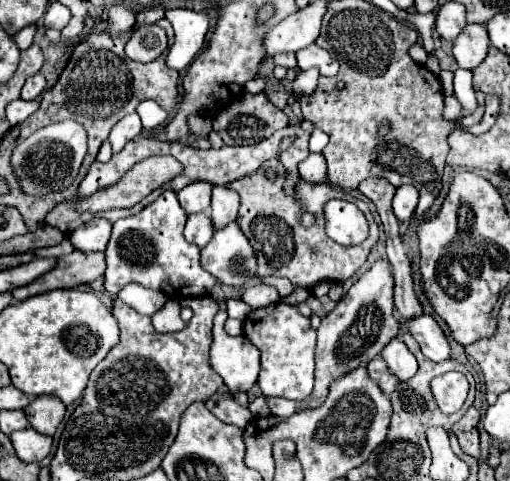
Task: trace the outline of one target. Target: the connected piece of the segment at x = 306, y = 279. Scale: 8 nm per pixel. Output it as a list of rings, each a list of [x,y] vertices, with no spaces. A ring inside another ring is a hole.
[[[270,159],[263,163],[259,171],[249,173],[247,177],[241,177],[241,179],[229,183],[229,187],[235,189],[241,195],[241,207],[239,207],[237,223],[243,229],[243,233],[247,235],[247,239],[251,241],[251,245],[253,245],[257,257],[259,257],[257,275],[259,277],[267,277],[267,275],[285,277],[293,285],[301,285],[309,291],[313,289],[313,285],[317,285],[321,281],[343,283],[343,281],[351,279],[365,265],[371,249],[379,241],[379,229],[377,229],[377,223],[373,221],[369,205],[365,201],[341,191],[341,189],[333,189],[329,183],[307,183],[301,177],[295,185],[298,196],[297,201],[295,201],[285,193],[285,177],[287,177],[287,169],[283,167],[282,163],[279,163],[279,159]],[[270,167],[277,169],[277,181],[275,183],[269,183],[265,179],[265,170]],[[335,197],[357,203],[359,209],[365,213],[371,229],[369,229],[367,241],[363,241],[361,245],[343,247],[343,245],[337,245],[335,241],[331,241],[325,235],[323,205],[325,205],[325,201],[335,199]],[[307,212],[319,212],[319,223],[311,225],[309,229],[301,225],[301,217]]]

